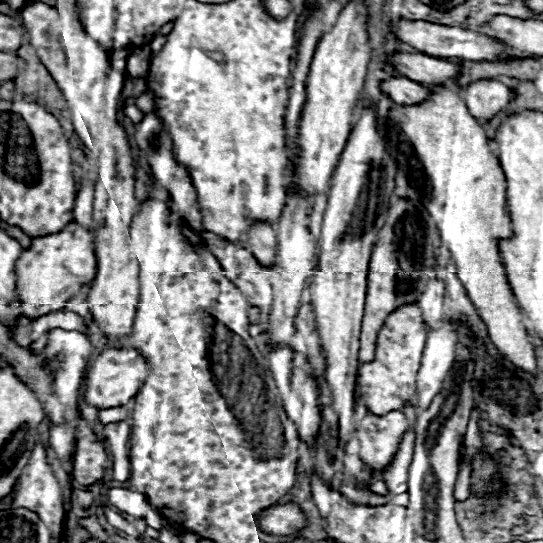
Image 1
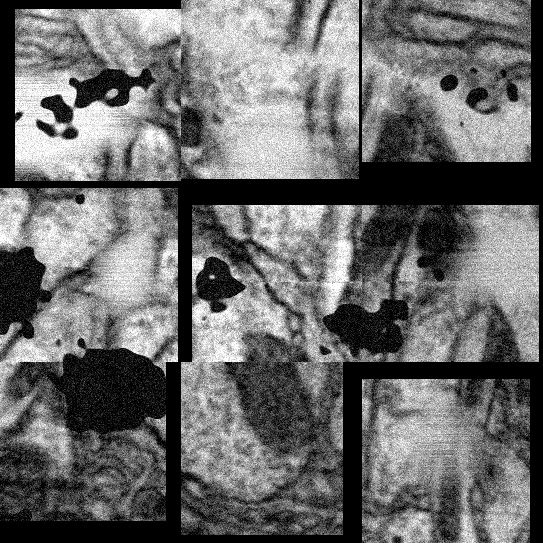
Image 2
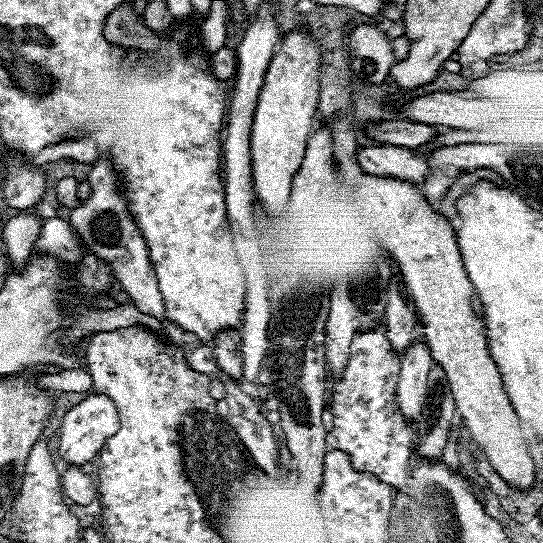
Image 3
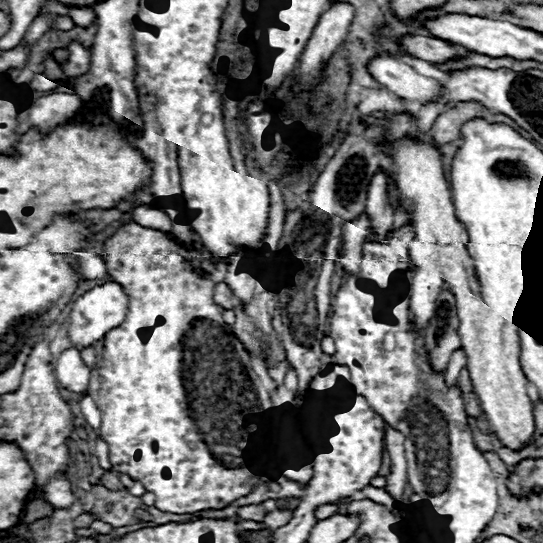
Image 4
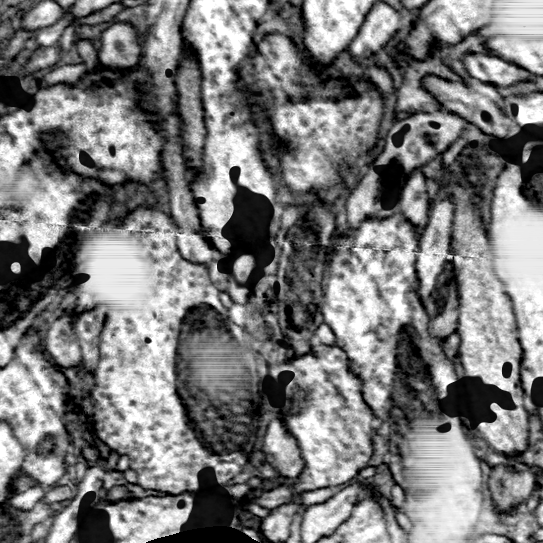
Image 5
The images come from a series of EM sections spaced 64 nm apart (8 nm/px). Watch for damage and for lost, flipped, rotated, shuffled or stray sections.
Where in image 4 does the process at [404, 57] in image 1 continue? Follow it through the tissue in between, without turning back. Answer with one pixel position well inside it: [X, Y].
[434, 50]

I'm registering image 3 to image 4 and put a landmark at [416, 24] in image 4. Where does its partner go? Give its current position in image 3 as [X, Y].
[411, 112]

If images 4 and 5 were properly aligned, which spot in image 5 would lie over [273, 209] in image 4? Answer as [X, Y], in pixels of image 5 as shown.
[274, 192]

